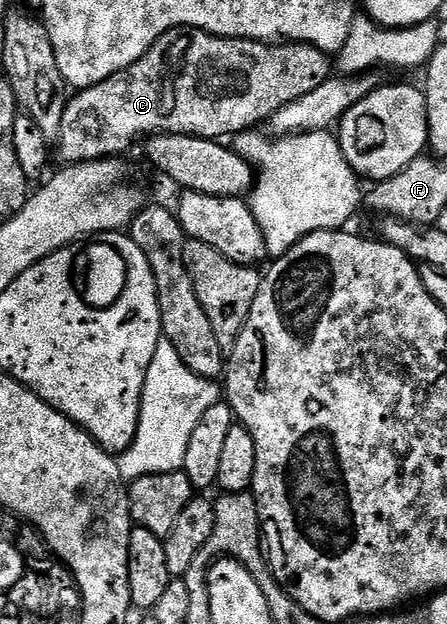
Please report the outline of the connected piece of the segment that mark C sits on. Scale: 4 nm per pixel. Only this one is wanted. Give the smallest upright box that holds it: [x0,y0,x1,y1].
[57,28,333,165]

